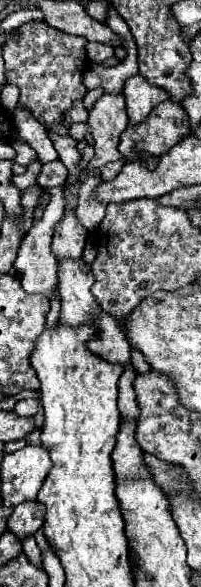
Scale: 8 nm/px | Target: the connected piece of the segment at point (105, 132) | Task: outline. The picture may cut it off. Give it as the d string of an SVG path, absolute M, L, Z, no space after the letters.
M103 94L89 112L91 136L95 140L95 156L89 162L89 170L99 170L107 162L121 160L117 150L119 136L127 128L127 112L123 94Z

